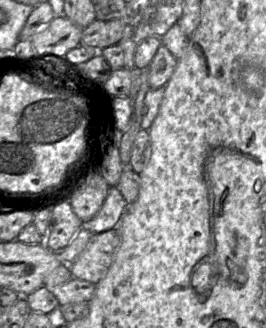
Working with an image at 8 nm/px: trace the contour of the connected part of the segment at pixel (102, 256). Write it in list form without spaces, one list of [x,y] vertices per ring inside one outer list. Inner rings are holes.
[[[116,229],[92,235],[85,249],[68,264],[72,278],[96,285],[108,272],[119,245],[120,237]]]

